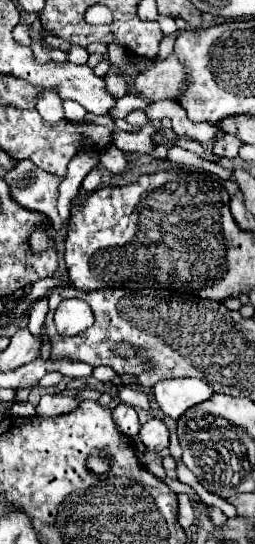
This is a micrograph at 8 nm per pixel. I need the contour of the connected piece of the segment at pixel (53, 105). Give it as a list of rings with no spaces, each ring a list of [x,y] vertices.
[[[41,92],[41,96],[37,96],[37,112],[41,114],[41,118],[47,124],[57,124],[59,120],[63,120],[63,106],[61,106],[61,98],[57,92]]]

